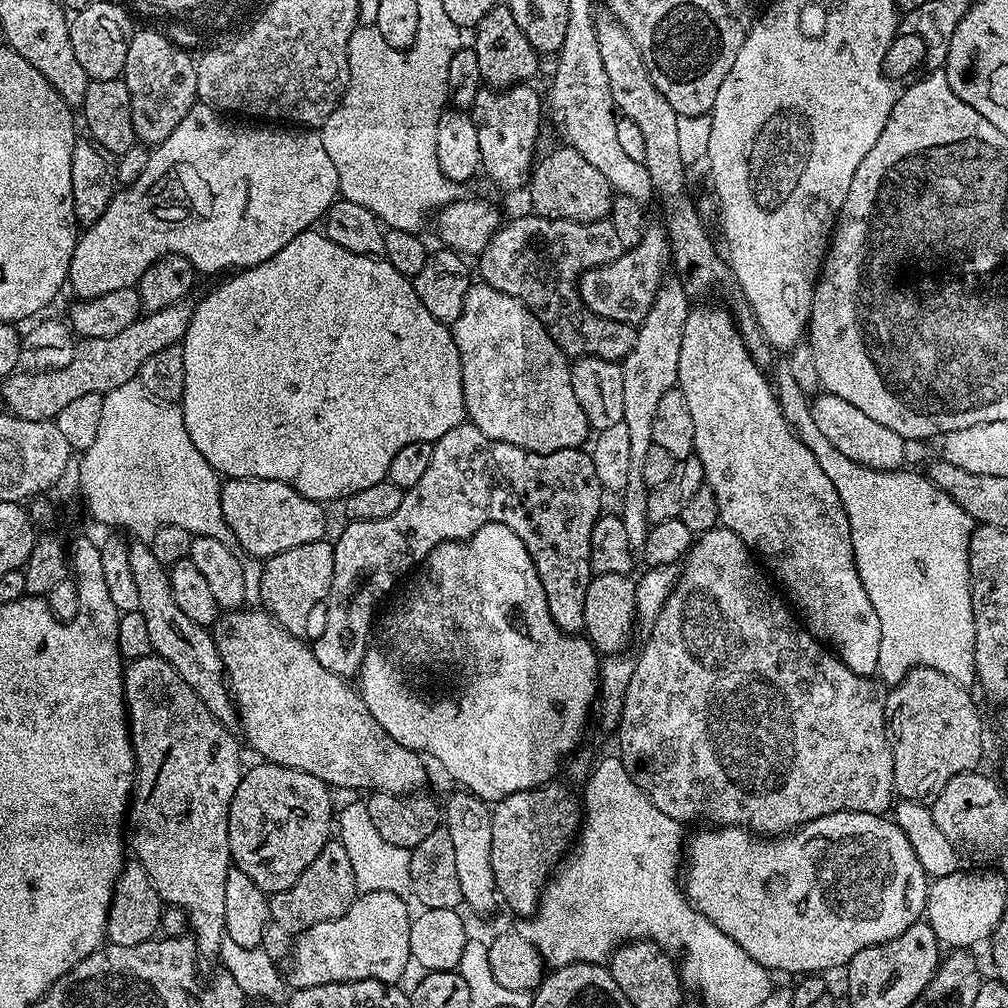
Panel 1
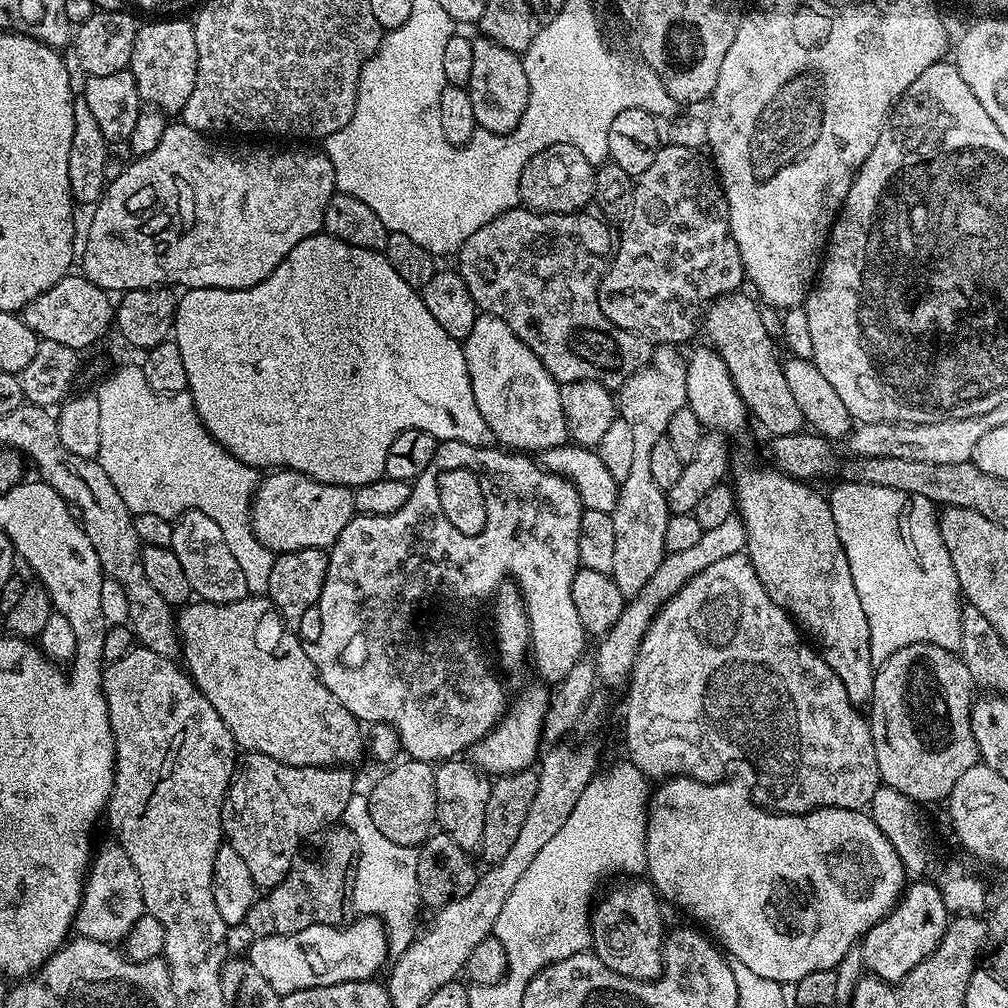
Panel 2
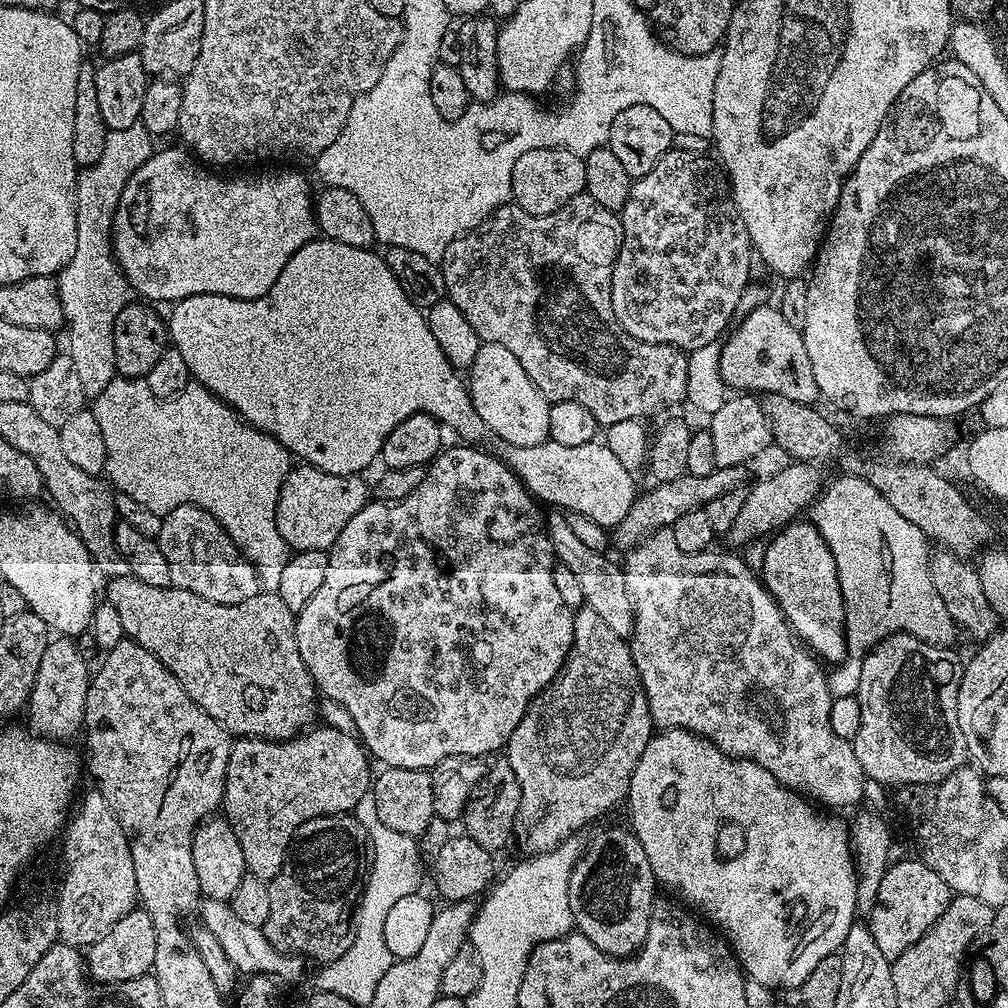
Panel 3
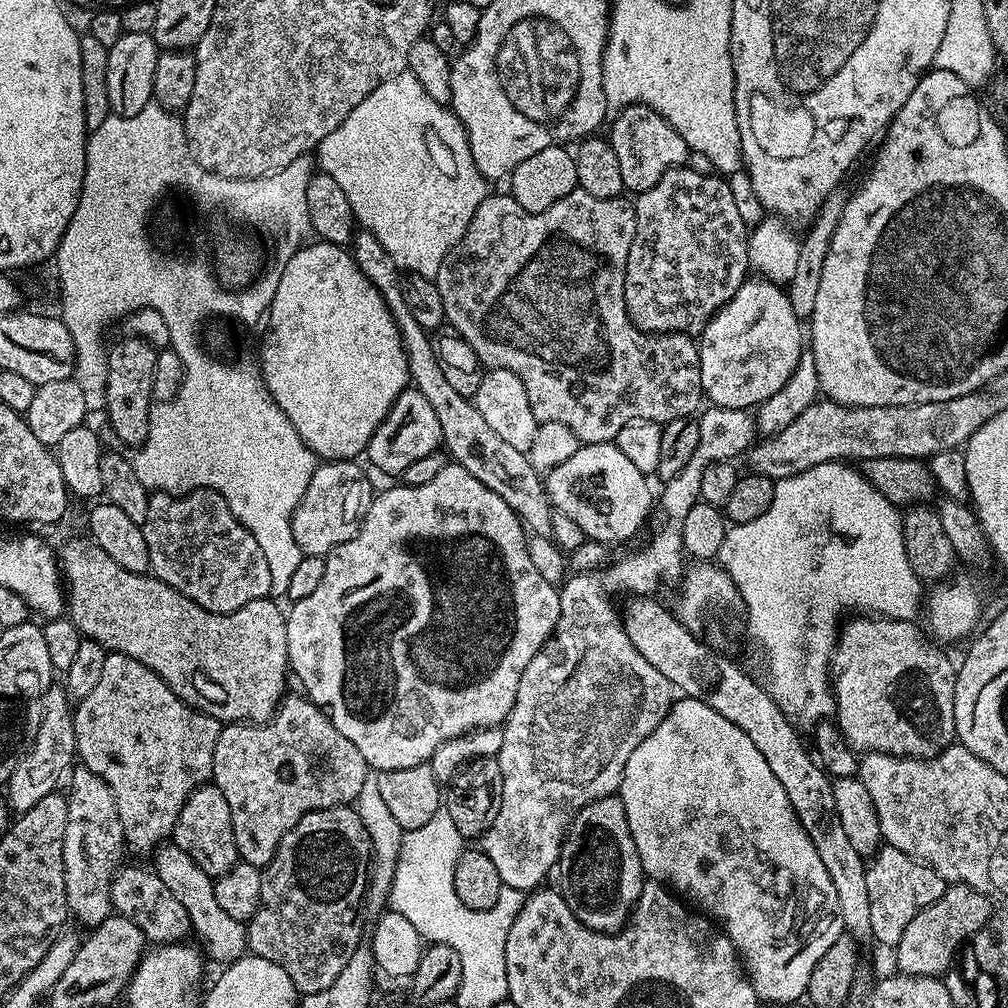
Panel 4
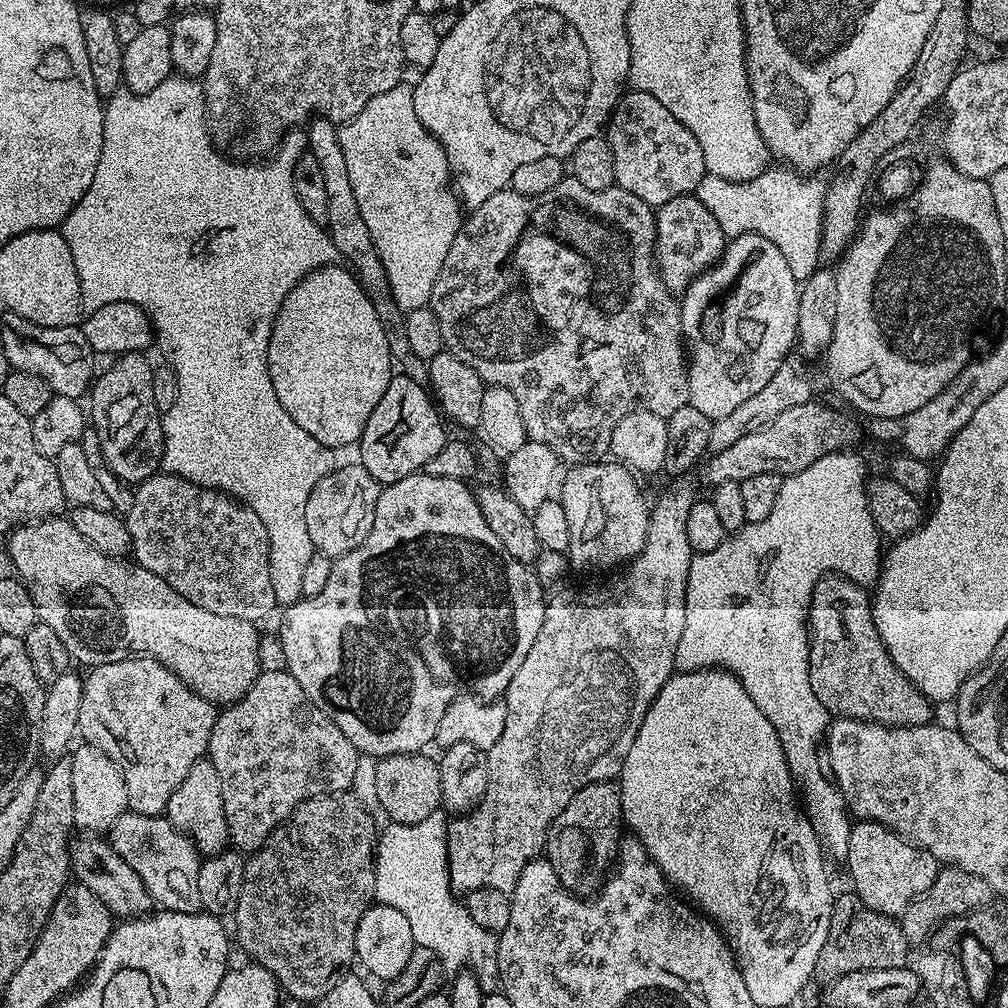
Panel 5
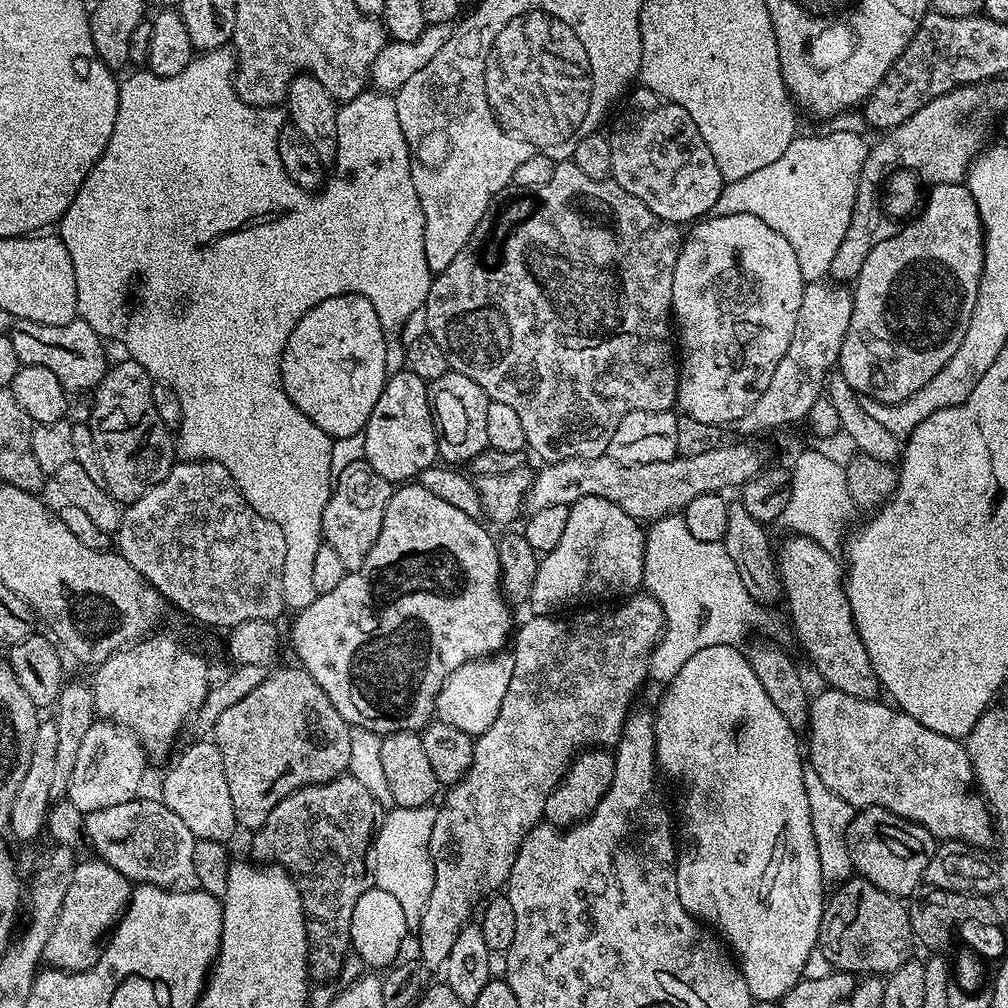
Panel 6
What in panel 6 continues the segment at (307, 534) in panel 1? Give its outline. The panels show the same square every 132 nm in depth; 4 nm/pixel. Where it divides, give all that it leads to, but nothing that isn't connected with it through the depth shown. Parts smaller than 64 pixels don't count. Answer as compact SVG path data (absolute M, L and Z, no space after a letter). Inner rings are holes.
M357 458L353 464L345 466L334 480L330 498L322 504L322 540L334 546L334 551L342 557L342 566L353 572L366 562L370 546L378 542L378 532L382 530L382 518L386 518L386 502L390 502L393 485L382 474L378 474L363 459Z

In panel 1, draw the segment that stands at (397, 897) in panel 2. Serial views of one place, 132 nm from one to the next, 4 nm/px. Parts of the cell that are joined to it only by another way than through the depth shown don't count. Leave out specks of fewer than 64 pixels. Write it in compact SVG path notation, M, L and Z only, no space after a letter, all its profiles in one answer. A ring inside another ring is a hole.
M367 803L348 804L341 812L339 809L334 820L334 828L340 844L346 846L350 866L354 866L354 882L361 893L386 890L404 896L411 889L411 851L402 846L393 846L391 842L386 842L386 838L382 838L382 834L378 834L378 829L370 818Z

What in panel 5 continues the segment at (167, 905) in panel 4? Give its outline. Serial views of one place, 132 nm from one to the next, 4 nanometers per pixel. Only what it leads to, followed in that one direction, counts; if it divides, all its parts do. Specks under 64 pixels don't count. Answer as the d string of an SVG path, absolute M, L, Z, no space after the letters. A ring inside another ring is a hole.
M80 834L69 843L68 849L72 863L72 876L82 886L86 886L90 894L95 894L101 899L102 903L112 911L113 917L135 918L147 916L153 911L154 901L142 878L134 874L133 868L113 850L107 839L96 834Z

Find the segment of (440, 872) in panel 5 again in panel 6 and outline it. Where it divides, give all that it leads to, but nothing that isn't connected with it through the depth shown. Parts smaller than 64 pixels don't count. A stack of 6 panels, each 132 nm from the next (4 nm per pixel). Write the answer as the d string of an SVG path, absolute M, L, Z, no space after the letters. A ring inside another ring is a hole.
M432 804L417 808L389 808L383 813L374 833L370 849L370 868L374 873L375 887L394 894L402 905L402 914L406 914L409 929L419 929L422 910L426 910L426 902L430 898L430 890L434 886L434 862L430 858L430 830L434 830L436 808Z

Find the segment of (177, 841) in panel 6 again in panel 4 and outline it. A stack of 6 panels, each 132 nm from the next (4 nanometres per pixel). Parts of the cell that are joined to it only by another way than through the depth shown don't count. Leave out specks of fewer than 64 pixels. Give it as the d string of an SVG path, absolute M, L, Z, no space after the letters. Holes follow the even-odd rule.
M168 842L157 847L154 852L155 856L154 870L158 874L158 878L162 878L162 882L166 882L166 887L174 893L174 898L178 898L178 902L182 902L186 914L190 914L192 932L201 940L199 943L202 945L207 959L209 961L217 960L220 966L227 966L245 955L248 947L245 925L241 921L230 918L230 914L226 914L226 910L222 910L222 906L218 906L218 898L214 898L213 877L207 876L194 862L194 858L190 858L190 854L183 852L174 843Z

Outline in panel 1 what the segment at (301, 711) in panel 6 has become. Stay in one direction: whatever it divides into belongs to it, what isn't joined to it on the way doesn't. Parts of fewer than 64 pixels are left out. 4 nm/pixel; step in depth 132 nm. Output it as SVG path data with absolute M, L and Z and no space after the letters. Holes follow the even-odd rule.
M256 762L256 765L249 772L247 769L241 775L238 790L234 790L234 798L228 804L228 837L230 838L230 854L232 855L233 865L240 868L242 874L246 874L246 878L250 878L250 882L254 882L254 886L258 886L266 893L284 892L290 886L294 886L294 882L298 882L302 870L306 870L306 866L310 866L310 862L314 862L314 858L318 858L318 854L322 854L322 846L326 846L333 835L334 808L332 812L332 795L334 795L333 789L329 785L323 784L318 778L314 778L314 774L306 774L302 770L294 770L281 764Z

